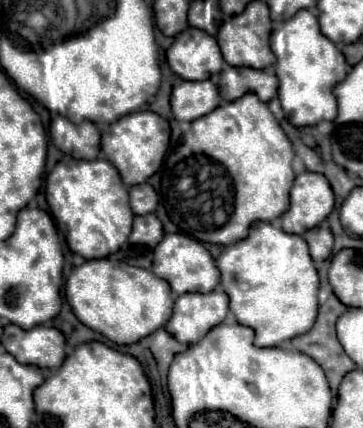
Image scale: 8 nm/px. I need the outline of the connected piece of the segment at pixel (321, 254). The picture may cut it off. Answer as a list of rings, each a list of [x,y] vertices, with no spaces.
[[[317,226],[309,232],[305,232],[305,242],[309,246],[309,254],[315,262],[321,262],[321,260],[327,260],[331,256],[331,250],[333,250],[333,234],[327,226]]]

